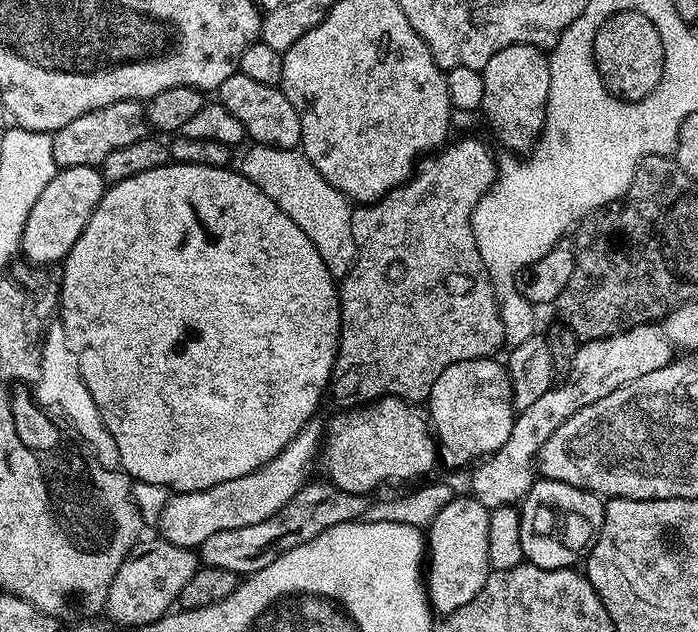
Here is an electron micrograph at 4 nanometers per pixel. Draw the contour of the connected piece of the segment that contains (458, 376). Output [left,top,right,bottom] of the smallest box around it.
[426,358,518,468]

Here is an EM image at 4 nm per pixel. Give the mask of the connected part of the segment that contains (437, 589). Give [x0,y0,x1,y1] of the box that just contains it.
[426,494,489,616]

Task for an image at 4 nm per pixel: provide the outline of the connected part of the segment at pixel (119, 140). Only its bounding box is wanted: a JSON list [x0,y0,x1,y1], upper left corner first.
[53,101,149,169]

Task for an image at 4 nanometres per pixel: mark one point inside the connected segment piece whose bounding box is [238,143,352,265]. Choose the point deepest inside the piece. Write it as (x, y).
(286, 177)

